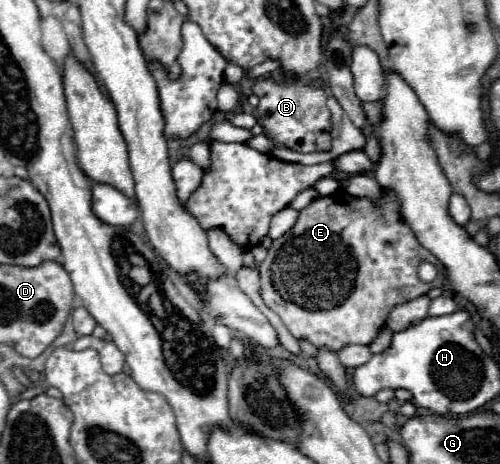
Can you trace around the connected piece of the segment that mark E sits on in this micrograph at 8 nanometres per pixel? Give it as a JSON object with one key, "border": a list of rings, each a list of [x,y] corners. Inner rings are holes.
{"border":[[[345,189],[313,199],[299,211],[297,223],[283,237],[271,243],[267,257],[261,263],[261,289],[265,305],[281,317],[295,339],[305,339],[317,349],[327,351],[337,351],[347,343],[369,345],[385,325],[393,305],[427,295],[431,289],[441,287],[443,279],[443,263],[419,243],[403,219],[399,199],[391,189],[381,189],[377,203],[369,197],[353,197]],[[421,261],[431,261],[437,265],[439,277],[433,283],[419,281],[417,265]]]}

